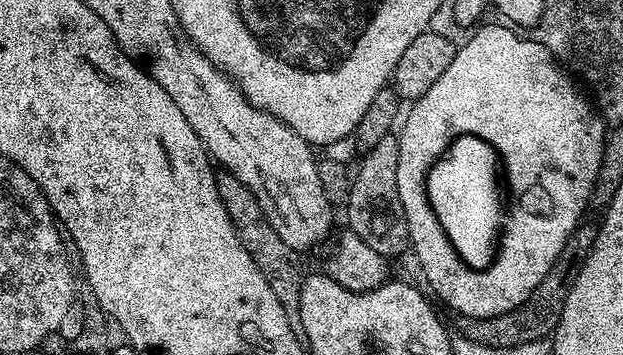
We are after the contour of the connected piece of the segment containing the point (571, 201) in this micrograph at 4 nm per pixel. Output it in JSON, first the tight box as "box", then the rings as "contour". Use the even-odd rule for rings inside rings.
{"box":[397,21,607,319],"contour":[[[493,21],[490,27],[485,26],[478,26],[470,34],[474,35],[465,44],[462,42],[458,46],[451,65],[447,65],[447,70],[443,72],[443,77],[439,77],[439,81],[435,81],[435,85],[431,85],[431,89],[427,89],[427,93],[423,93],[423,97],[416,99],[410,106],[413,108],[410,109],[409,116],[404,116],[397,135],[397,144],[399,145],[399,177],[397,178],[399,181],[399,201],[403,201],[403,213],[407,213],[412,254],[417,254],[417,263],[421,266],[426,281],[429,282],[430,288],[428,287],[428,290],[430,292],[433,290],[435,294],[441,295],[442,301],[453,310],[453,313],[466,315],[472,319],[490,319],[491,317],[506,315],[508,311],[513,311],[519,305],[523,305],[523,301],[527,301],[527,297],[531,297],[531,293],[535,293],[539,281],[543,281],[543,277],[547,277],[551,265],[557,263],[559,253],[567,243],[568,237],[582,222],[583,216],[581,214],[584,213],[585,206],[587,208],[590,206],[593,186],[599,173],[599,165],[603,161],[603,149],[605,148],[607,134],[607,124],[601,118],[596,106],[588,98],[585,100],[581,96],[582,88],[566,74],[561,64],[553,58],[553,54],[543,44],[538,43],[536,38],[533,37],[520,39],[517,36],[520,34],[516,30],[506,29],[497,21]],[[464,139],[474,139],[477,143],[484,143],[485,147],[489,147],[489,155],[493,157],[493,195],[496,196],[496,218],[499,221],[497,226],[497,253],[483,269],[475,269],[471,265],[467,265],[467,261],[463,261],[461,247],[454,243],[453,235],[448,234],[449,227],[445,227],[441,215],[438,215],[437,203],[433,202],[433,173],[437,171],[437,167],[441,167],[441,164],[445,163],[446,159],[449,159],[450,152],[457,147],[457,143],[461,143]]]}

